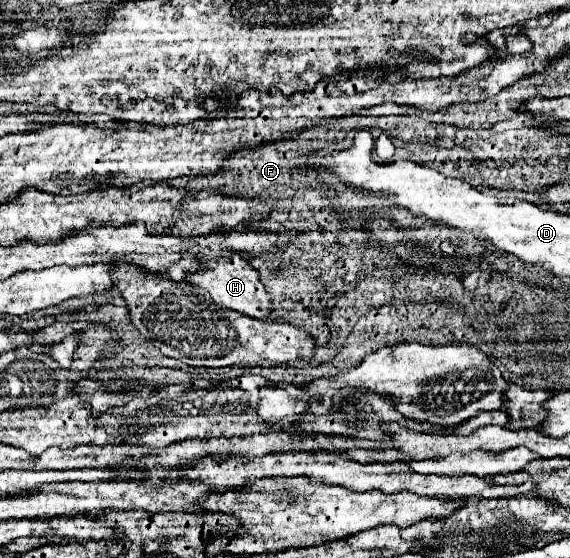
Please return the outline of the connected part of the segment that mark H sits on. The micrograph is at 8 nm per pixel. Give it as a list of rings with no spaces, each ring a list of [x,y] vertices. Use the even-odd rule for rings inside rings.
[[[232,254],[232,256],[224,256],[218,258],[218,262],[214,262],[212,268],[206,268],[204,272],[196,272],[190,276],[190,282],[208,290],[212,300],[222,306],[222,308],[230,308],[236,312],[242,312],[250,318],[258,318],[258,320],[270,320],[272,314],[272,300],[270,294],[266,292],[264,284],[258,278],[258,272],[240,256],[240,254]]]

